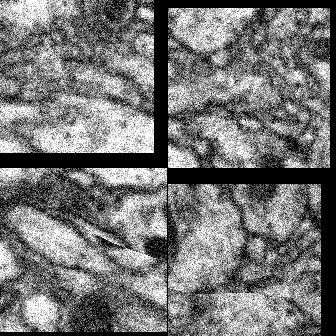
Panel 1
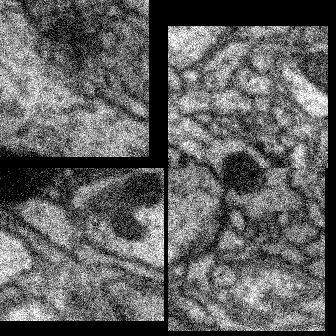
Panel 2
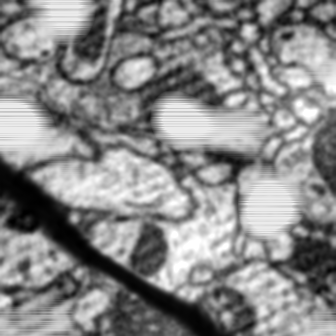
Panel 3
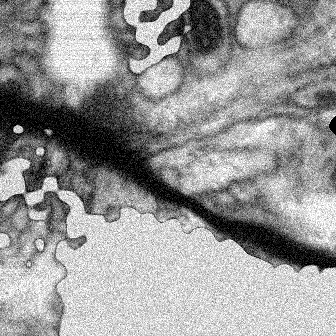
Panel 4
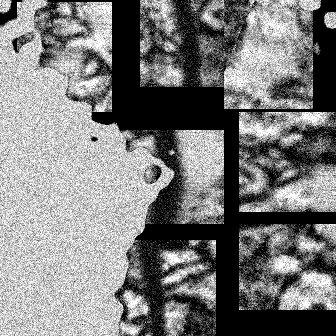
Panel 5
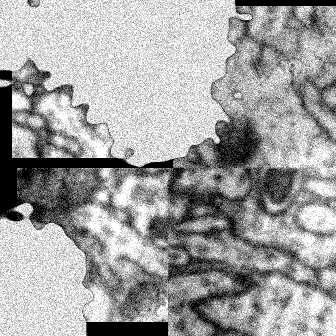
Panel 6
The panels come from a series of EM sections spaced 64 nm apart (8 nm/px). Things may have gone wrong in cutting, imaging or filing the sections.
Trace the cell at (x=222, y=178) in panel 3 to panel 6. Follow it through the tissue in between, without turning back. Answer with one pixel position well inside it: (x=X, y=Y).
(x=56, y=140)

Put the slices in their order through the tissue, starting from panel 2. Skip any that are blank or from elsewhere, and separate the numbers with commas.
2, 5, 1, 6, 4, 3

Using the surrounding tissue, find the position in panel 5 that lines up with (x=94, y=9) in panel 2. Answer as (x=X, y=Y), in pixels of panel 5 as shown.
(x=211, y=23)

